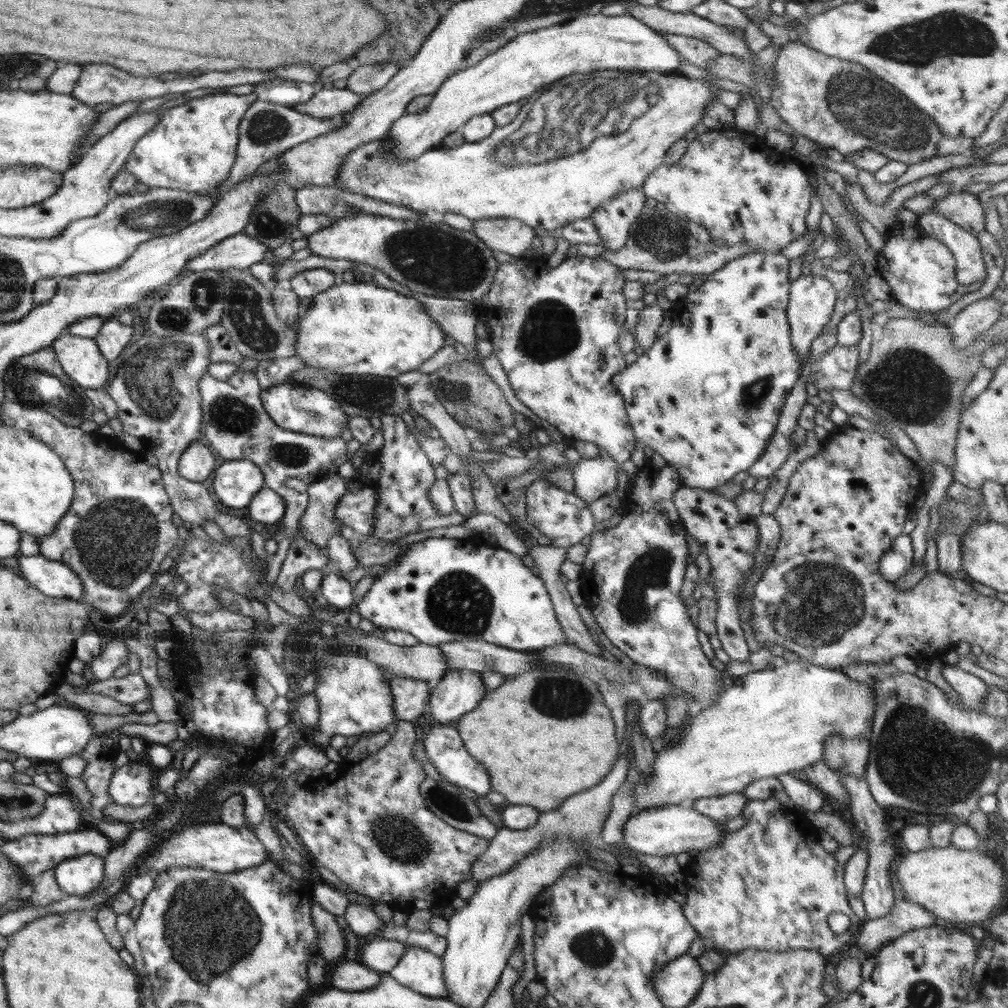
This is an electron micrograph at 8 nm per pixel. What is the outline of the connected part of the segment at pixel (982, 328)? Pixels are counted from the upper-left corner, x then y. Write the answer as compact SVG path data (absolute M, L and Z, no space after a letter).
M990 296L964 307L955 316L952 326L948 326L953 334L954 348L962 350L978 343L976 336L986 332L1000 318L1002 305L1002 301Z

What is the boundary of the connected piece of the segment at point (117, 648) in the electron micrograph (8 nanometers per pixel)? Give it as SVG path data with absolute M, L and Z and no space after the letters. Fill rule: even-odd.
M114 639L104 643L101 653L91 661L91 671L98 681L110 679L113 672L127 664L130 652L124 643L124 639Z

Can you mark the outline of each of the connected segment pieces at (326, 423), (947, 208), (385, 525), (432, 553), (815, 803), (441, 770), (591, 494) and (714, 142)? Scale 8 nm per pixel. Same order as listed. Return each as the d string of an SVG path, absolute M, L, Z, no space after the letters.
M282 383L261 391L261 399L266 412L280 428L312 436L335 438L349 427L349 416L329 394L319 388Z
M952 192L947 193L941 200L934 201L932 209L928 212L944 216L946 220L954 222L972 236L978 236L985 230L985 211L977 195L969 192Z
M386 415L381 418L382 440L384 445L378 454L378 463L382 464L382 471L378 482L373 486L377 492L377 503L375 506L375 525L373 531L361 539L370 544L396 540L406 533L414 533L419 530L432 530L454 526L465 522L464 515L451 512L448 515L438 514L433 510L428 500L430 486L436 482L434 475L435 467L432 466L428 455L419 447L418 441L410 432L407 424L399 415Z
M430 537L423 541L409 544L409 549L398 559L387 564L387 571L380 576L376 576L376 580L371 586L371 589L364 595L361 601L356 601L353 609L361 613L362 618L372 621L372 624L379 631L382 628L391 628L401 630L415 636L420 643L439 645L440 643L447 643L452 641L480 639L504 648L512 648L519 651L533 651L560 643L566 643L566 636L563 633L562 627L558 622L557 617L553 612L553 604L544 581L532 573L532 569L524 563L520 557L504 550L498 546L491 546L490 544L475 546L472 545L467 538L446 538L446 537Z
M790 773L778 775L777 779L781 782L783 789L788 793L789 804L805 809L807 812L816 812L822 808L828 798L810 783L806 783Z
M434 724L432 730L426 732L426 738L423 739L422 743L426 757L428 757L432 766L449 783L473 790L478 795L485 796L490 792L490 776L488 776L486 768L480 762L476 762L466 751L463 740L453 725Z
M600 449L602 457L593 459L582 458L573 466L572 476L574 478L574 494L588 504L594 502L597 498L604 496L612 491L618 484L617 468L622 464L616 462L607 452Z
M732 127L730 130L710 128L689 143L686 154L676 164L662 164L651 172L641 189L647 198L664 204L674 215L703 226L718 245L730 247L748 243L760 247L764 253L779 253L783 247L807 234L806 216L810 199L816 192L798 162L786 164L786 172L776 172L776 162L772 162L764 172L746 172L752 168L742 162L742 156L748 156L748 152L752 150L742 144L738 130L732 130Z

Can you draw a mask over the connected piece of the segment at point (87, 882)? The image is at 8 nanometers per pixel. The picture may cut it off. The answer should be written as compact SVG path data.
M98 854L66 858L54 868L54 872L58 886L66 896L94 892L106 875L104 858Z

